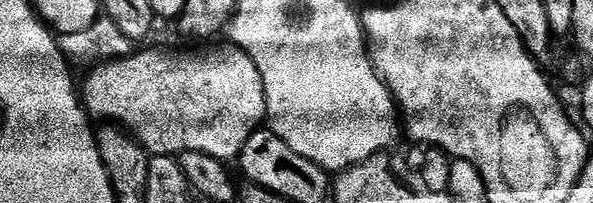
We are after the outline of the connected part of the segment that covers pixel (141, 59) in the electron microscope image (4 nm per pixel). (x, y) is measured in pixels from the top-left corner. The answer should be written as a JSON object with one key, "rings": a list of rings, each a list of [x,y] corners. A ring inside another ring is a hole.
{"rings":[[[225,44],[225,46],[216,46],[213,50],[188,50],[185,54],[167,54],[164,50],[144,50],[133,52],[128,58],[119,58],[113,62],[104,62],[100,66],[93,66],[87,71],[88,74],[82,78],[82,101],[84,109],[88,111],[93,119],[104,118],[105,123],[115,124],[133,135],[137,142],[148,151],[152,156],[179,156],[186,152],[206,152],[206,156],[214,156],[220,162],[225,164],[239,159],[242,148],[246,140],[256,130],[265,125],[268,109],[266,108],[266,92],[262,84],[262,72],[258,72],[258,64],[254,64],[252,57],[241,48]]]}

